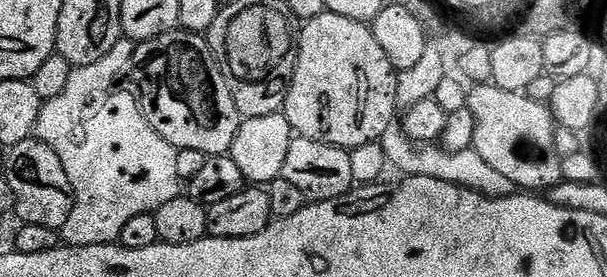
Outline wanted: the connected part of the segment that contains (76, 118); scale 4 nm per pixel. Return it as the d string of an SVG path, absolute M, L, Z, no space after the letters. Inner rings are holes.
M126 38L117 42L105 58L93 62L89 66L72 68L69 82L62 94L57 98L43 101L43 109L39 112L35 136L57 158L61 158L61 166L65 166L65 174L69 174L69 182L75 195L75 209L69 214L69 222L61 230L64 245L80 248L81 246L101 246L118 241L121 230L137 214L153 214L165 202L173 202L181 194L181 181L177 174L177 149L143 117L136 93L123 85L123 76L130 77L135 63L136 41Z

